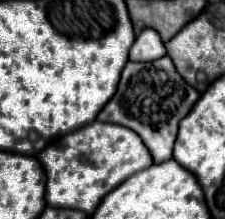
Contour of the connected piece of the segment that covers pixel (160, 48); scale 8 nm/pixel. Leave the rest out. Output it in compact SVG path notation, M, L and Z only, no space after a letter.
M152 28L142 30L142 34L136 38L136 42L130 48L130 60L132 62L150 62L150 60L158 60L166 54L164 42L158 36L158 32L154 32Z

